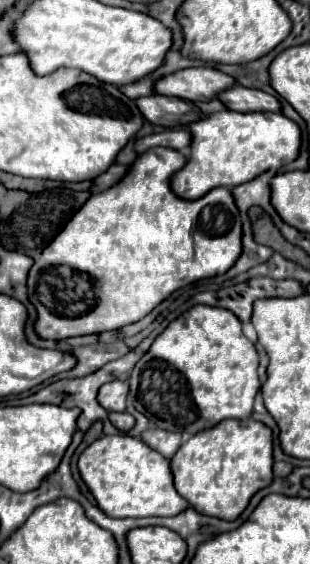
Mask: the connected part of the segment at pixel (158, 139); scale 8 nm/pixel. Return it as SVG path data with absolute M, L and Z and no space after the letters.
M170 129L170 131L140 137L136 141L136 151L144 153L150 147L170 147L170 149L186 151L190 147L190 143L192 143L192 133L188 129Z

